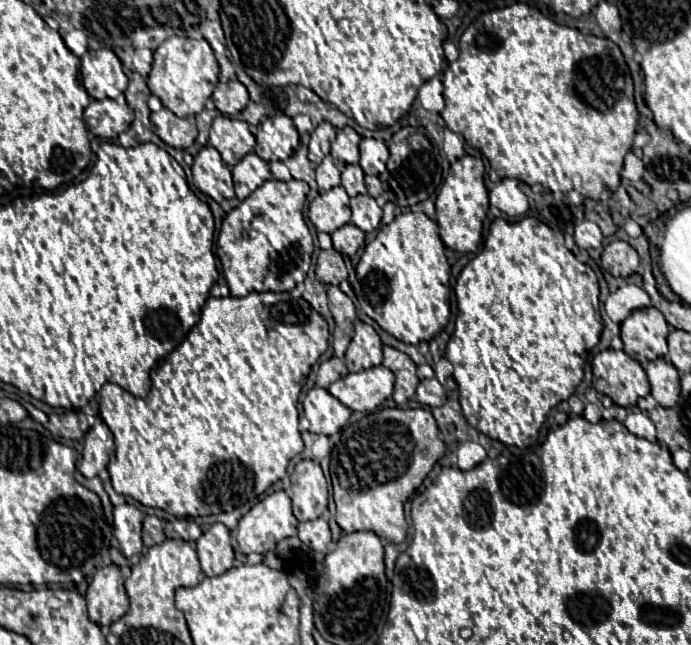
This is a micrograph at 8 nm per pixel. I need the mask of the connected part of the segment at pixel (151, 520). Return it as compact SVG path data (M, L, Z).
M147 515L147 518L143 520L142 526L143 544L149 548L149 546L155 546L155 544L161 544L163 540L165 540L165 536L163 536L161 520L157 516Z

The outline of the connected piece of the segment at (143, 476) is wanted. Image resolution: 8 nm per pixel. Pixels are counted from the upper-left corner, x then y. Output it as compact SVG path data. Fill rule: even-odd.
M249 292L249 296L243 298L207 298L203 310L201 310L201 320L193 326L189 336L185 338L183 344L179 344L169 356L165 356L153 370L151 370L151 392L147 400L137 400L133 394L127 390L119 388L117 384L105 384L99 392L99 414L109 430L115 436L115 454L109 462L109 474L111 482L117 494L131 496L133 500L141 502L143 506L151 508L161 508L173 516L185 518L185 516L209 516L209 514L219 514L219 512L231 512L237 506L243 506L247 502L255 502L271 484L281 480L287 472L287 464L293 456L297 456L303 450L303 440L299 434L299 412L297 412L297 402L301 388L307 380L307 374L311 366L319 360L319 356L327 350L327 338L329 338L329 328L325 318L311 308L309 302L303 298L293 298L289 292L275 294L275 292Z

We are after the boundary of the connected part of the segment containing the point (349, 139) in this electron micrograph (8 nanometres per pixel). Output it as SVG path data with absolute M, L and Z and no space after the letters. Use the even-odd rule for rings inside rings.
M339 128L337 138L331 146L331 156L345 164L359 164L359 142L361 136L353 128Z

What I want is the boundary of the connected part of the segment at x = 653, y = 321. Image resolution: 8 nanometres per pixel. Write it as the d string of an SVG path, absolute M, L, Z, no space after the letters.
M649 306L635 310L621 324L623 350L637 362L649 362L667 354L667 334L669 324L665 316Z

